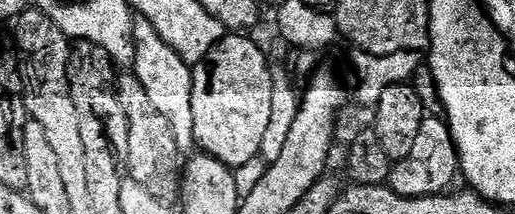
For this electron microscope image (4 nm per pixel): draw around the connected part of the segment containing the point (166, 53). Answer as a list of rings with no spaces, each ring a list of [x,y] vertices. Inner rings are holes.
[[[138,16],[134,20],[133,38],[137,41],[136,59],[133,64],[134,76],[140,79],[144,90],[171,121],[177,144],[183,151],[194,148],[194,119],[191,106],[191,89],[193,87],[192,66],[174,50],[152,25],[148,18]]]

